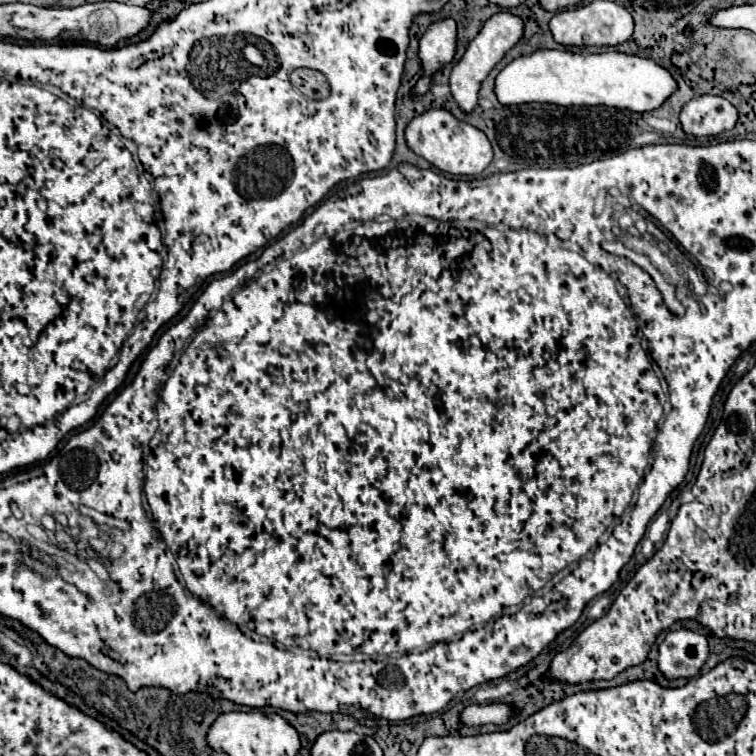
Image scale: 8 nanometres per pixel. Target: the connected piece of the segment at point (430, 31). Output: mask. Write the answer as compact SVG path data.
M445 18L445 20L433 22L419 40L419 60L421 60L423 74L411 92L417 96L429 92L433 74L439 72L443 66L451 64L455 50L457 50L455 20Z

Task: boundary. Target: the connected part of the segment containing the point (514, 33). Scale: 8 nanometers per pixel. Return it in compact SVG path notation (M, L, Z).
M497 12L493 14L481 28L481 32L475 36L475 40L467 46L467 52L465 56L453 66L453 72L451 72L451 80L449 80L449 86L451 86L451 94L455 98L455 102L459 104L459 108L465 112L465 114L471 114L473 108L477 106L477 94L479 94L479 86L483 82L483 78L491 72L491 68L505 56L507 50L511 50L523 36L523 30L525 30L525 24L523 24L523 18L517 16L517 14L511 14L511 12Z

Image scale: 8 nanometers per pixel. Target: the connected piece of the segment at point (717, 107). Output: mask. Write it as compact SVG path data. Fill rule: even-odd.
M699 96L687 102L679 114L685 134L717 136L737 124L737 110L721 96Z

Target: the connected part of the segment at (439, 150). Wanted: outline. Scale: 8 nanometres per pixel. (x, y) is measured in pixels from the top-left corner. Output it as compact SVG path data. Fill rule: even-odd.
M429 110L421 116L415 116L405 130L405 140L417 156L423 156L441 172L449 172L455 176L477 176L493 160L493 148L487 136L481 130L459 122L447 110Z

